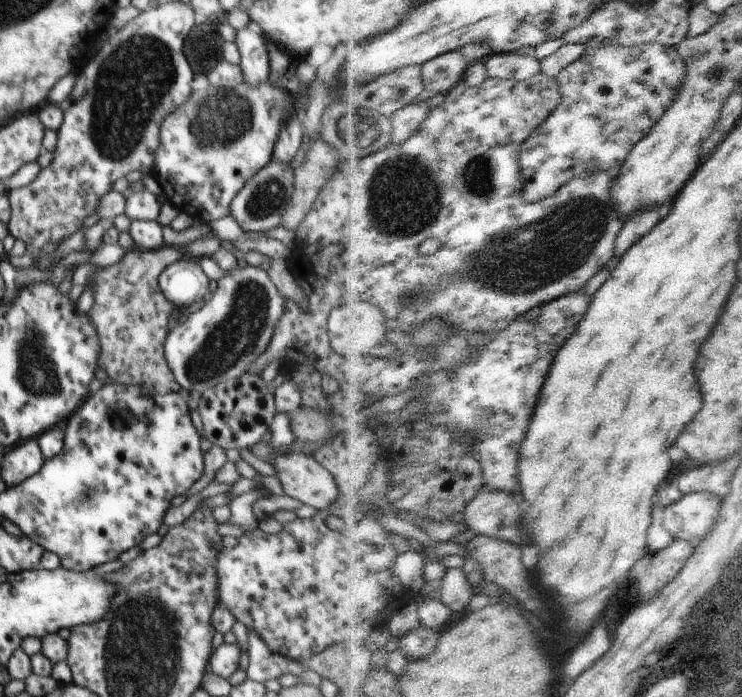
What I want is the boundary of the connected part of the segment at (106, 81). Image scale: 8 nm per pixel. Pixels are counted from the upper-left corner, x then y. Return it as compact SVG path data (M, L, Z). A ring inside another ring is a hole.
M181 1L150 7L122 29L112 31L102 49L80 66L72 92L59 104L64 118L57 131L58 140L52 164L42 169L34 182L22 188L10 189L8 194L11 218L7 228L16 240L26 244L26 249L34 259L42 260L48 254L52 255L64 238L86 229L84 219L96 214L100 202L100 198L88 198L86 184L92 186L98 194L106 195L113 190L114 182L129 172L138 171L144 176L152 173L156 153L160 148L160 126L164 118L185 105L192 96L194 70L184 54L184 42L194 26L195 13ZM66 178L76 182L74 188L78 188L82 182L82 188L66 192Z

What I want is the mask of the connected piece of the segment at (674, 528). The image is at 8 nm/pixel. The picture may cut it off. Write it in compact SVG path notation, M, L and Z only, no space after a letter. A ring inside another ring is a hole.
M709 491L691 493L668 506L664 526L673 540L704 542L721 518L725 498Z

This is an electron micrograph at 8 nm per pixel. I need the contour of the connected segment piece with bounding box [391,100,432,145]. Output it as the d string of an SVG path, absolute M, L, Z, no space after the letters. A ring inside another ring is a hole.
M427 100L410 104L400 110L394 117L394 133L391 145L404 145L423 128L424 122L430 117L432 108Z

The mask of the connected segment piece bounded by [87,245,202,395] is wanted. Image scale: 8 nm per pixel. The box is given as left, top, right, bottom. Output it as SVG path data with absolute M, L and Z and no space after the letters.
M163 245L154 251L134 248L124 254L124 258L106 268L100 267L92 277L94 304L87 313L90 322L98 330L100 356L98 368L108 374L115 384L144 386L148 393L166 395L178 393L180 386L172 375L165 358L170 314L180 312L183 318L198 311L202 302L186 308L178 308L168 302L160 291L160 274L170 264L183 259L187 254L179 248Z

